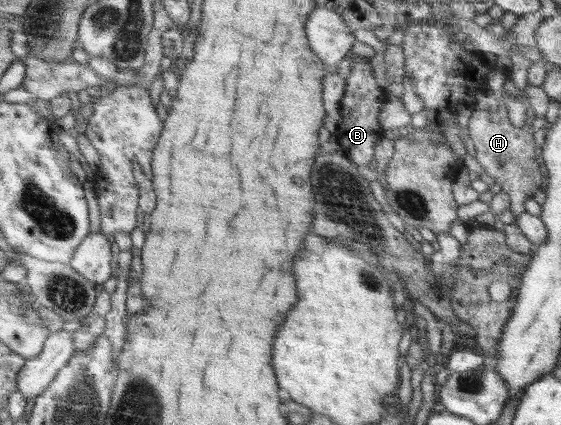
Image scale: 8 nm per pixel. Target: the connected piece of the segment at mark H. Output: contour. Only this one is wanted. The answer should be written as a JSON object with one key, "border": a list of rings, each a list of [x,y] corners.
{"border":[[[499,105],[495,113],[473,109],[468,121],[469,136],[472,138],[476,151],[475,157],[486,173],[495,179],[495,183],[502,187],[501,191],[509,195],[509,209],[514,218],[525,212],[526,198],[532,198],[544,181],[536,161],[536,142],[534,142],[534,132],[531,128],[534,112],[528,108],[527,113],[528,119],[519,128],[512,125],[504,105]]]}

